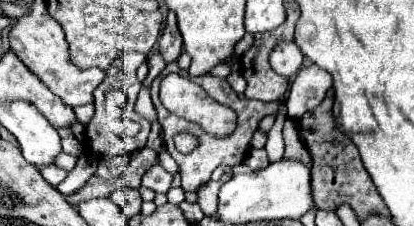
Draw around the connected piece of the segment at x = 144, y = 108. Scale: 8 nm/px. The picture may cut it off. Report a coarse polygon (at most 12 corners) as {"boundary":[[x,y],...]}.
{"boundary":[[142,88],[136,102],[136,112],[148,122],[158,120],[150,100],[150,90]]}

